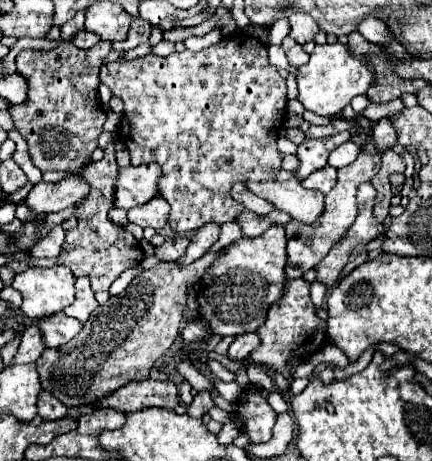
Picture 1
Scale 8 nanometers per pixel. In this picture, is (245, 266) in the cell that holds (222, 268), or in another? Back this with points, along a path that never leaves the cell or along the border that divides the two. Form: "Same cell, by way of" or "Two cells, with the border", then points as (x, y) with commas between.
Same cell, by way of (226, 261)

